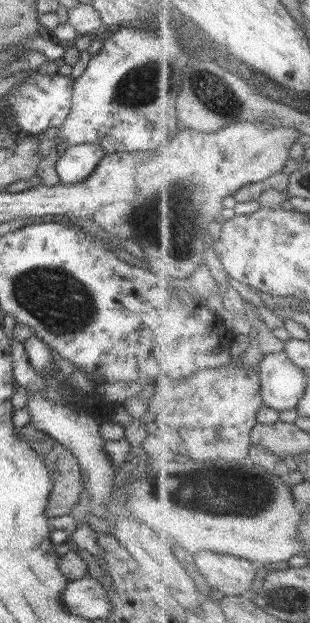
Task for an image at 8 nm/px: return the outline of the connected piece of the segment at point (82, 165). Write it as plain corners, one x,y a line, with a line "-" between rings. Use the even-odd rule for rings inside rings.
96,144
68,145
56,163
56,171
61,183
73,184
84,181
97,169
105,151

